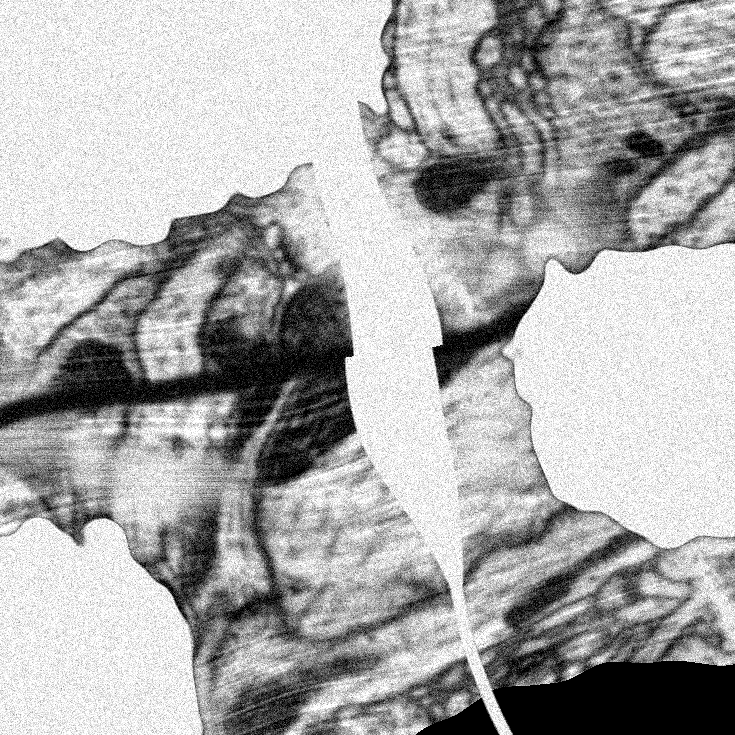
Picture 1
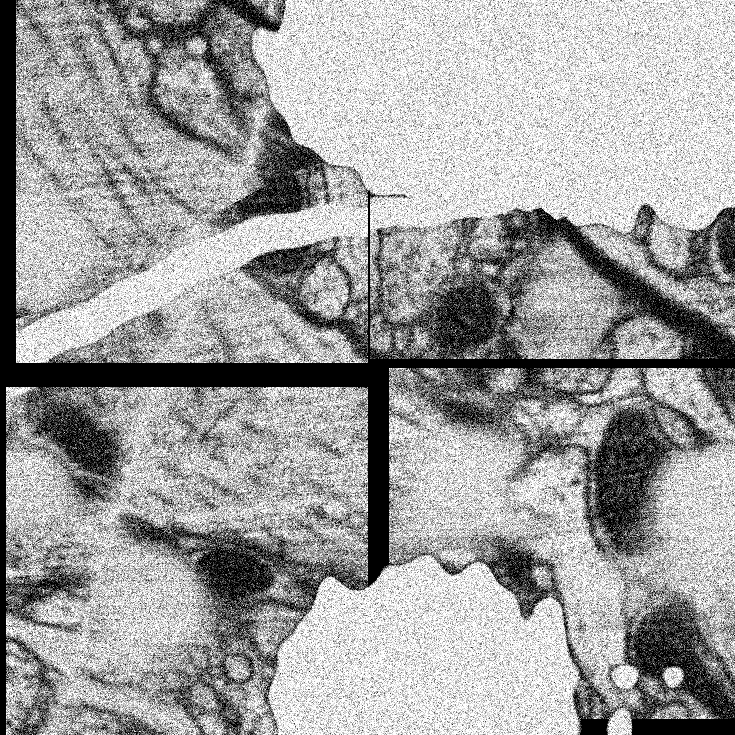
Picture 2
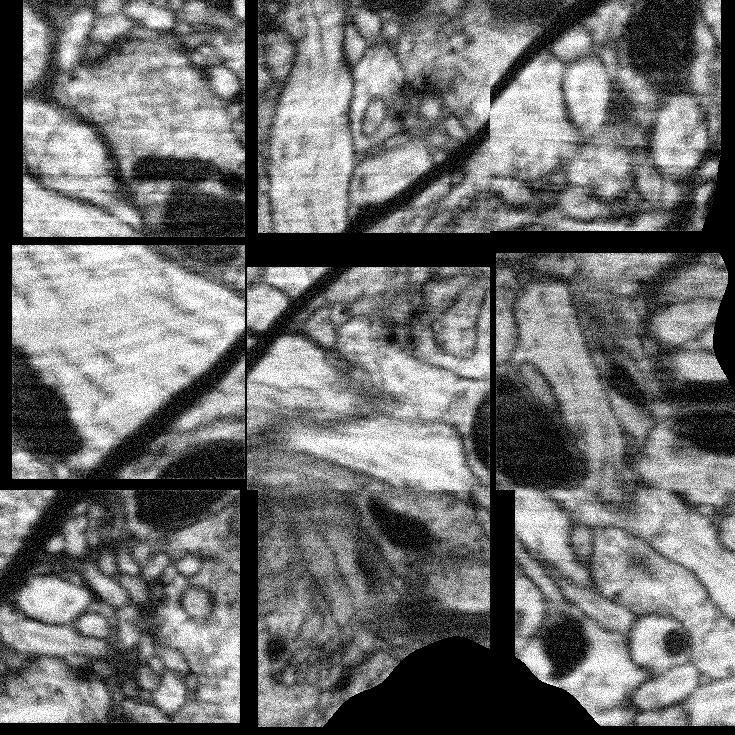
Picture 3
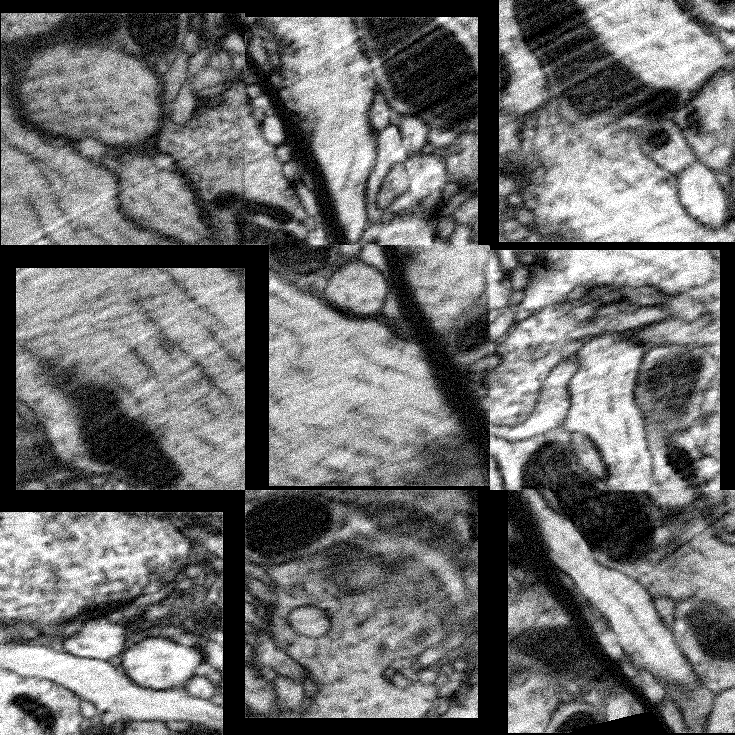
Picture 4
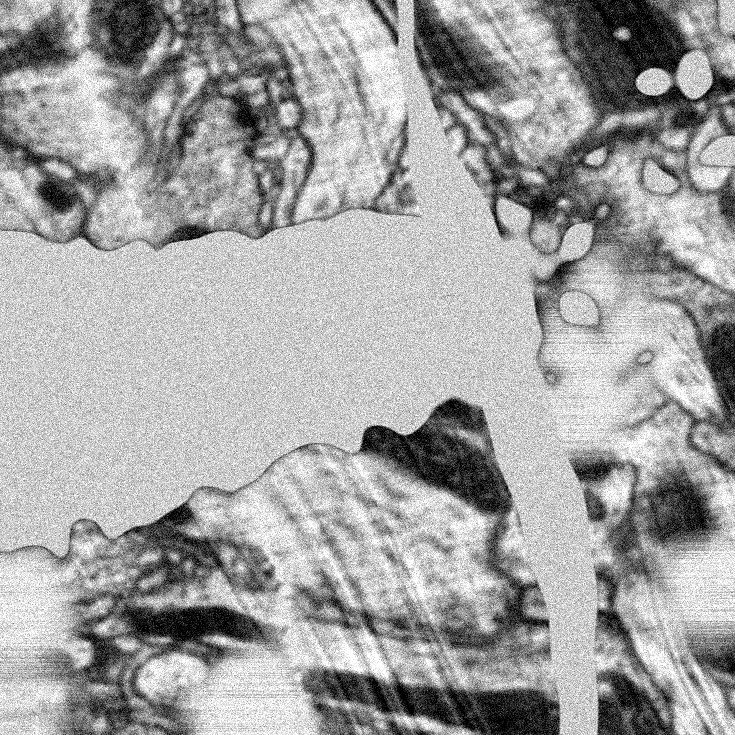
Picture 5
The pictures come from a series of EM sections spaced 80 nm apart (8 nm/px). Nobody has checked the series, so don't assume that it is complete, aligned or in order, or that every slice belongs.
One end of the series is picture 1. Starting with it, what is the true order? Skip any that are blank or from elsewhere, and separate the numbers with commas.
1, 5, 2, 4, 3

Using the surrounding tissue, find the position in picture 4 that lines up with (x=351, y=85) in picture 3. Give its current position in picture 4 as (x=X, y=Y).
(x=370, y=155)

